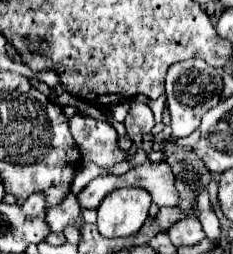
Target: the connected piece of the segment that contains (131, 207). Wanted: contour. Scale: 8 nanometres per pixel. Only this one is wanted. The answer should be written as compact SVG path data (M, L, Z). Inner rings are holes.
M122 188L108 194L98 206L98 230L106 238L136 234L148 218L150 194L142 188Z

